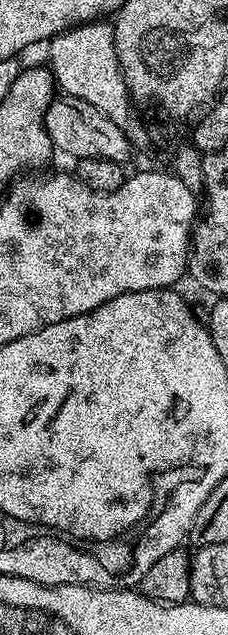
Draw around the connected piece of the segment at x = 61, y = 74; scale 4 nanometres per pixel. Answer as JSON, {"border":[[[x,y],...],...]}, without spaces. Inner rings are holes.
{"border":[[[91,20],[67,31],[62,31],[49,40],[48,67],[54,76],[57,88],[69,98],[87,101],[103,113],[124,133],[135,154],[146,155],[153,152],[149,126],[143,123],[132,111],[133,102],[126,85],[126,79],[119,69],[116,57],[113,26],[105,20]],[[63,90],[63,91],[62,91]]]}

